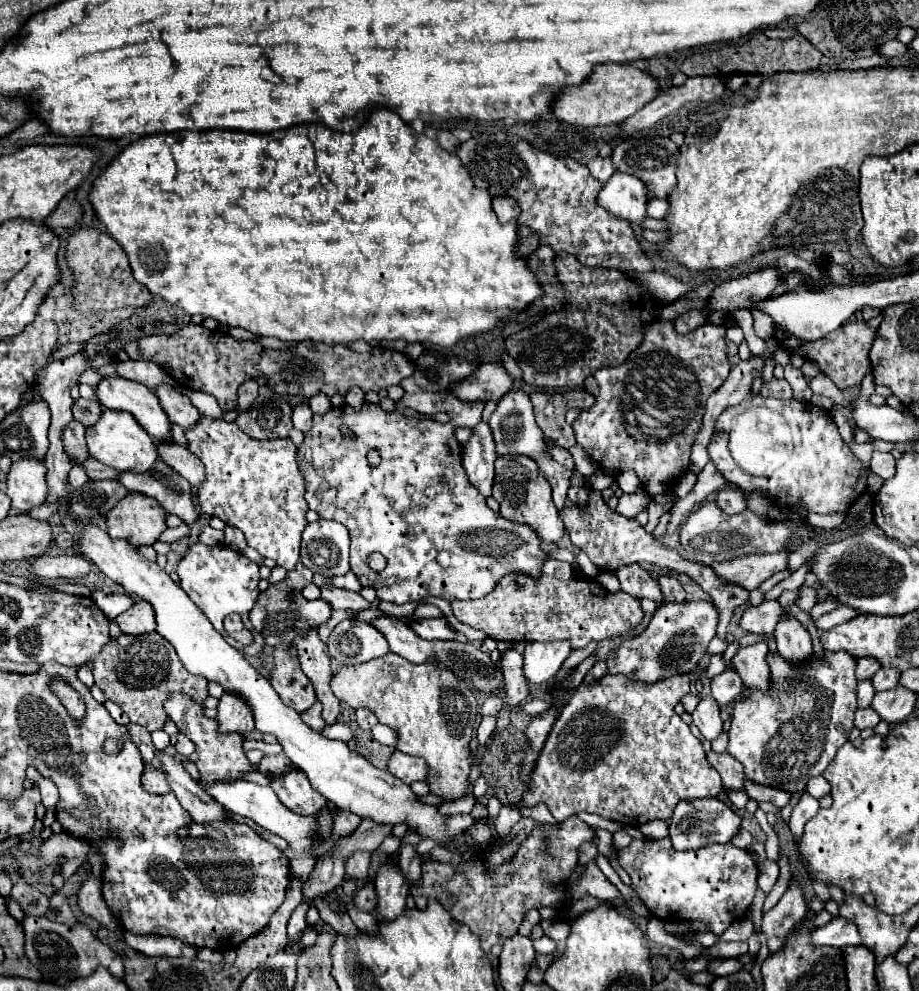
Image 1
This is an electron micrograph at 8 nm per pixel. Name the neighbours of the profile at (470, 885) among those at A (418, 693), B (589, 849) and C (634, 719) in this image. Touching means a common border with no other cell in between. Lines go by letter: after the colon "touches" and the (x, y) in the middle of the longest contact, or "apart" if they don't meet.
A: apart
B: touches (580, 847)
C: touches (568, 817)

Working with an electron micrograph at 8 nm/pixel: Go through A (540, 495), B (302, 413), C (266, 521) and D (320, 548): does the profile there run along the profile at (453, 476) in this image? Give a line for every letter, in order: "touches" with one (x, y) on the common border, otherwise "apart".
A: touches (521, 525)
B: touches (311, 426)
C: touches (304, 479)
D: touches (348, 536)

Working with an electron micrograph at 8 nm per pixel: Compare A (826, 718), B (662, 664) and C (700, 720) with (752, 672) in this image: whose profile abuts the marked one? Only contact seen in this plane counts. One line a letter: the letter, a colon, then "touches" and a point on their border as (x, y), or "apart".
A: touches (770, 678)
B: apart
C: apart

